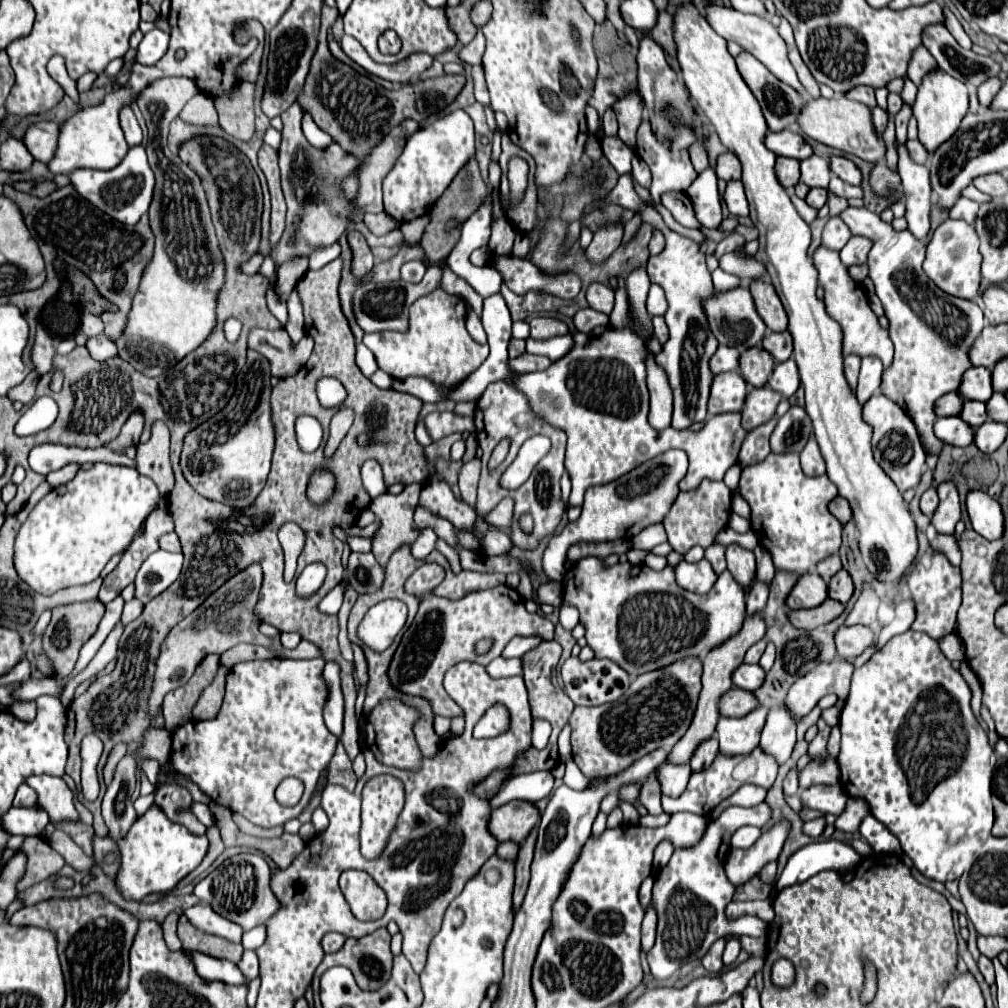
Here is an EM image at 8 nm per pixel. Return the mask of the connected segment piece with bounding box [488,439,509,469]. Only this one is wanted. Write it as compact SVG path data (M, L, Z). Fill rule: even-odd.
M503 439L503 441L495 447L495 451L493 451L493 455L491 455L491 461L488 463L489 469L495 469L495 467L505 459L507 451L509 451L509 441Z

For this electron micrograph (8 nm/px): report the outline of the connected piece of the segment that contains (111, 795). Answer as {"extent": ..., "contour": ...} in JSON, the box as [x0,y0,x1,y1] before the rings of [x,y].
{"extent":[103,755,137,843],"contour":[[[125,755],[117,765],[115,779],[107,787],[107,793],[103,797],[103,819],[109,829],[109,839],[113,839],[115,843],[119,843],[127,835],[129,827],[137,819],[131,799],[131,793],[135,789],[135,771],[135,757]]]}

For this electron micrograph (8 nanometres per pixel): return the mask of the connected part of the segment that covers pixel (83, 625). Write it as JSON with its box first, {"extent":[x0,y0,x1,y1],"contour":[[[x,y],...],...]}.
{"extent":[43,599,105,677],"contour":[[[99,599],[59,605],[59,607],[53,609],[51,623],[49,623],[49,627],[45,629],[45,635],[43,635],[43,647],[45,647],[45,653],[49,655],[49,659],[55,663],[57,677],[65,677],[73,671],[77,657],[79,657],[79,649],[97,631],[97,625],[99,625],[103,613],[105,613],[105,605]]]}

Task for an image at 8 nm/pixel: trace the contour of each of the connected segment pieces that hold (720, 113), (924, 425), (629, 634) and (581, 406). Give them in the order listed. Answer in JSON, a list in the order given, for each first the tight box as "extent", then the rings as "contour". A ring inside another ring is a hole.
[{"extent":[673,5,917,581],"contour":[[[683,5],[673,15],[673,21],[675,21],[677,59],[679,59],[679,65],[683,71],[685,85],[691,93],[691,99],[693,99],[693,103],[697,103],[701,113],[705,113],[709,123],[715,127],[721,143],[729,151],[733,151],[743,165],[743,179],[741,181],[745,185],[745,193],[749,199],[749,217],[759,231],[759,251],[755,257],[761,263],[765,263],[767,273],[771,275],[771,283],[773,283],[773,287],[775,287],[775,291],[777,291],[777,295],[787,311],[787,317],[789,317],[789,333],[793,335],[793,345],[795,345],[795,363],[799,367],[801,385],[805,389],[805,409],[813,421],[815,439],[817,439],[821,455],[827,463],[827,477],[837,485],[839,495],[849,499],[849,503],[851,503],[853,521],[859,529],[861,555],[863,555],[863,561],[869,567],[869,571],[881,581],[897,581],[917,555],[915,523],[913,523],[913,517],[909,513],[905,501],[903,501],[901,491],[897,491],[895,483],[885,475],[885,471],[881,471],[879,463],[873,459],[873,451],[871,451],[873,429],[863,421],[861,405],[857,403],[855,393],[849,387],[845,373],[843,373],[843,331],[841,331],[841,325],[831,315],[827,315],[825,301],[817,297],[817,287],[819,287],[817,269],[813,267],[813,259],[807,255],[807,249],[811,243],[811,229],[797,213],[787,191],[781,187],[781,183],[777,183],[777,175],[773,171],[773,163],[777,157],[773,155],[773,151],[769,151],[765,147],[765,135],[767,135],[769,127],[765,123],[761,107],[757,105],[755,95],[749,91],[747,83],[743,81],[743,77],[735,65],[733,55],[727,51],[727,41],[711,29],[707,19],[703,15],[699,15],[699,11],[693,5]]]},{"extent":[841,207,985,455],"contour":[[[847,207],[841,213],[841,219],[853,235],[873,239],[867,263],[869,277],[883,303],[885,317],[889,319],[889,337],[895,345],[895,359],[883,371],[881,393],[893,399],[913,419],[925,453],[939,455],[943,443],[933,435],[933,423],[937,421],[933,403],[941,395],[957,391],[961,375],[971,367],[969,347],[973,347],[977,335],[985,327],[983,311],[975,301],[945,295],[945,291],[935,287],[921,267],[925,259],[923,239],[913,237],[907,229],[895,231],[877,213],[871,213],[865,207]]]},{"extent":[563,557,745,679],"contour":[[[601,557],[579,559],[565,573],[563,605],[571,605],[579,611],[579,623],[585,627],[585,639],[595,651],[595,657],[607,657],[615,661],[629,673],[631,679],[661,667],[669,667],[669,663],[677,663],[677,659],[703,659],[709,651],[713,651],[713,647],[719,647],[737,631],[741,631],[745,621],[745,593],[733,581],[729,571],[719,575],[717,587],[713,587],[707,595],[697,595],[677,585],[673,565],[667,565],[663,571],[655,571],[647,565],[631,565],[629,561],[607,567]]]},{"extent":[449,293,747,509],"contour":[[[497,293],[483,301],[483,327],[487,331],[489,357],[473,371],[459,387],[449,393],[451,401],[477,401],[477,395],[485,391],[489,381],[513,383],[527,395],[533,413],[551,427],[567,433],[567,457],[565,469],[569,471],[573,489],[567,501],[567,509],[581,507],[583,493],[595,485],[607,485],[621,475],[633,471],[641,463],[669,451],[681,448],[689,456],[689,468],[681,483],[681,491],[691,491],[699,483],[691,479],[721,481],[725,471],[737,463],[741,443],[747,431],[741,427],[739,413],[723,413],[707,419],[701,431],[675,430],[655,431],[647,423],[649,413],[649,389],[647,389],[647,363],[645,343],[641,335],[629,329],[595,327],[593,333],[575,333],[575,347],[557,363],[541,373],[515,373],[509,367],[507,345],[511,341],[511,315],[505,299]]]}]

